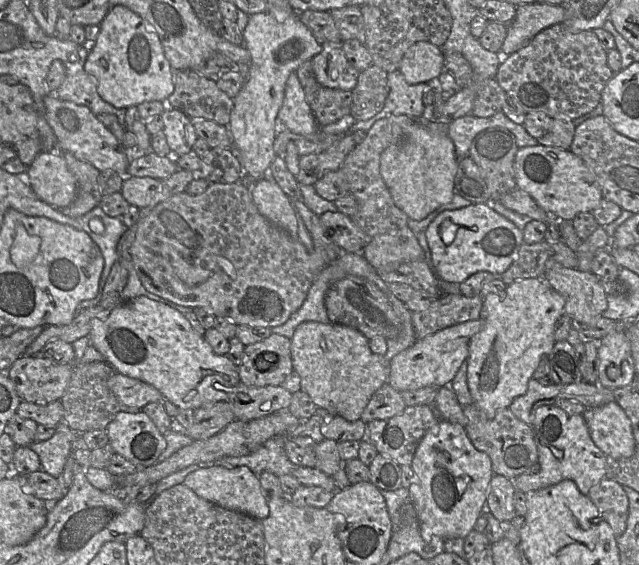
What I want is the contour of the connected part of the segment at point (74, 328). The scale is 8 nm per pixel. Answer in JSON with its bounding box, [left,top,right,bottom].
[22,303,112,356]

